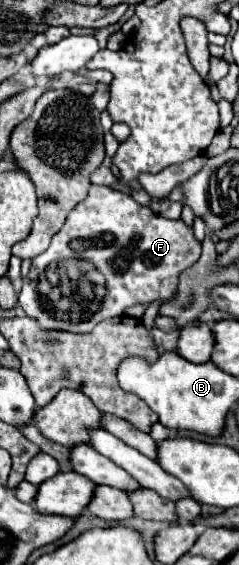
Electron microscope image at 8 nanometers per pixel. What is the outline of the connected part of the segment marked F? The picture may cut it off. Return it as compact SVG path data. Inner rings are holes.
M91 186L89 196L69 212L65 226L53 236L51 246L33 258L35 276L23 278L19 292L19 304L29 318L35 318L45 330L63 332L89 332L105 318L121 316L125 308L133 304L149 304L157 298L169 298L179 284L179 274L193 266L201 256L201 244L195 240L193 230L181 220L167 220L153 214L151 208L137 204L129 194L111 190L107 186ZM67 258L89 260L105 276L105 298L99 304L99 312L83 312L81 316L69 316L47 312L37 290L39 276L51 262Z

